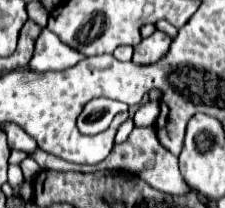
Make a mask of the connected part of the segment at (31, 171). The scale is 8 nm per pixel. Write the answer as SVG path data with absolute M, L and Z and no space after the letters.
M30 156L20 162L20 168L22 168L22 172L24 172L26 182L32 182L32 180L38 176L38 172L40 172L40 166L38 166Z

